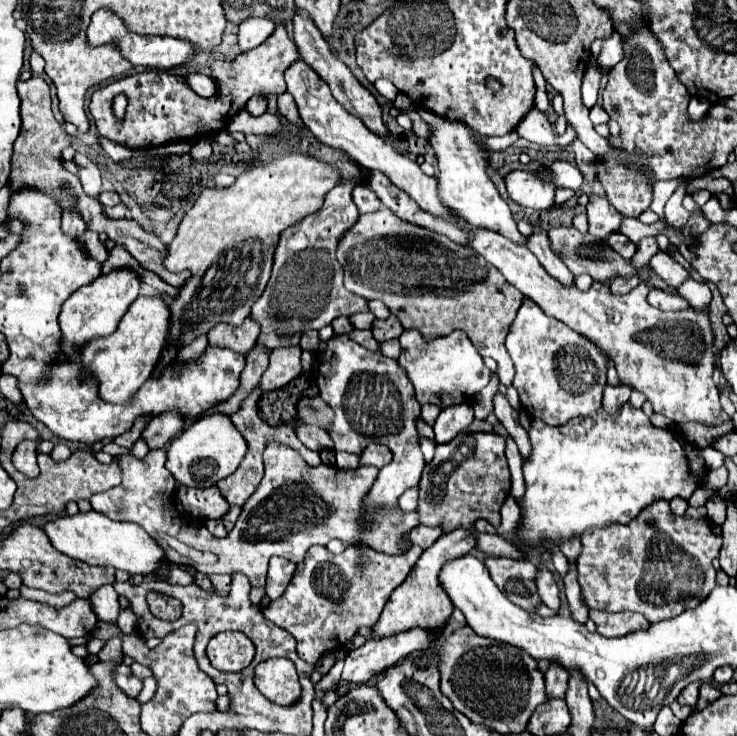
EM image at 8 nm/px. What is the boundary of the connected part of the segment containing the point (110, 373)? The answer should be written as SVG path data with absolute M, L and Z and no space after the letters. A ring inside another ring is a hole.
M139 296L111 336L91 340L81 352L81 368L99 382L99 398L111 404L129 404L159 362L169 330L169 306L159 296Z

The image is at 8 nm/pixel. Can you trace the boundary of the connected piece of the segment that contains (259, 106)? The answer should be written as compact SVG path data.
M263 94L253 96L253 98L245 104L245 110L247 110L251 116L261 116L261 114L265 114L265 110L267 110L267 98L265 98Z

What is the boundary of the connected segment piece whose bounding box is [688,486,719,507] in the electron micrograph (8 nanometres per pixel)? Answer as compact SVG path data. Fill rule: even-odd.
M699 486L699 488L695 490L691 498L688 500L689 506L691 507L704 506L707 500L709 500L709 498L711 498L711 496L714 495L719 495L719 491Z

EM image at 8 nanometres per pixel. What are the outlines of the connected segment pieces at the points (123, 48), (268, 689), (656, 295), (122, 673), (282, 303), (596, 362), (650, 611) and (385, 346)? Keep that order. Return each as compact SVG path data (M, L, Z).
M101 8L91 16L91 24L87 28L87 42L91 48L97 46L105 46L105 44L113 44L119 54L131 62L133 66L145 66L145 68L173 68L179 64L185 64L191 56L193 56L193 46L189 42L183 40L175 40L175 38L159 38L159 36L139 36L129 32L129 28L125 26L123 18L117 18L117 14L113 14L113 10L109 8Z
M271 658L255 668L255 686L277 704L293 704L301 694L297 670L289 660Z
M651 288L651 292L649 292L649 304L663 312L679 312L679 310L689 308L689 304L681 296L673 296L669 292L655 290L655 288Z
M119 664L117 670L113 670L113 680L117 682L117 686L119 686L129 698L137 698L137 694L139 694L141 688L143 688L143 682L137 680L137 678L131 674L131 668L125 666L125 664Z
M357 180L335 186L325 196L323 206L305 216L301 222L289 226L275 248L271 280L261 298L251 308L251 318L261 326L257 338L259 346L275 350L281 346L299 346L301 336L307 330L319 330L331 324L337 316L353 316L357 312L369 312L365 298L351 294L343 286L343 266L337 262L337 240L351 230L359 218L359 210L351 200L351 190Z
M525 298L511 324L507 350L515 364L513 386L519 392L521 406L531 418L559 426L575 416L591 416L601 410L611 360L609 354L563 322L547 316L531 298Z
M657 500L651 502L633 522L625 526L611 526L607 532L597 528L581 536L583 552L577 558L579 584L587 598L587 606L593 610L605 612L639 612L649 622L659 622L681 614L687 608L695 608L697 602L703 602L707 594L715 588L715 568L711 560L719 556L721 536L711 530L711 520L675 516L669 510L669 502Z
M391 338L391 340L385 340L379 344L379 350L389 356L389 358L399 358L401 354L401 346L399 346L399 340L397 338Z

